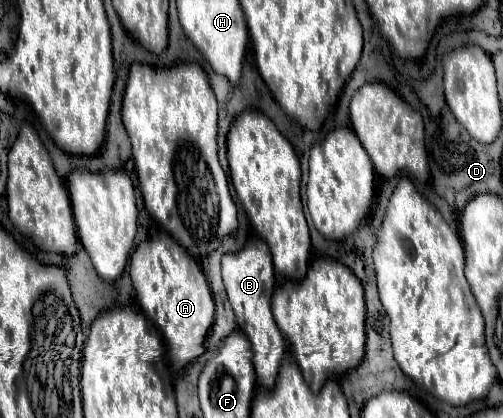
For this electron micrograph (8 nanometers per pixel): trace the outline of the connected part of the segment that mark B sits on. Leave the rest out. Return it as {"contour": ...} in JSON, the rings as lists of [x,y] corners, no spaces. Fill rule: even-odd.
{"contour":[[[253,236],[245,244],[243,250],[223,256],[221,270],[223,270],[227,298],[229,298],[233,312],[235,312],[235,318],[237,318],[237,326],[239,326],[239,330],[245,332],[245,336],[251,342],[257,384],[261,388],[273,388],[273,384],[277,380],[279,366],[281,366],[281,358],[285,352],[285,340],[283,340],[281,332],[273,320],[273,314],[271,314],[271,294],[275,288],[271,252],[261,238]]]}

